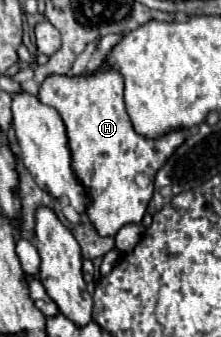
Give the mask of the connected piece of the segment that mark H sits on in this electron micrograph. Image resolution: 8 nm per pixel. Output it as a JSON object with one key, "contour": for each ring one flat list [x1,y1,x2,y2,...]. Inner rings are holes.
{"contour":[[113,69,105,73,93,71,81,77,51,75,39,87,37,95,45,105,53,107,65,123,73,173,85,189,91,189,91,203,85,215,95,231,101,237,113,237,123,225,141,223,153,195,153,177,159,165,171,157,187,133,179,129,161,139,137,135,123,103,123,77],[137,175,145,177,147,183,139,185]]}

